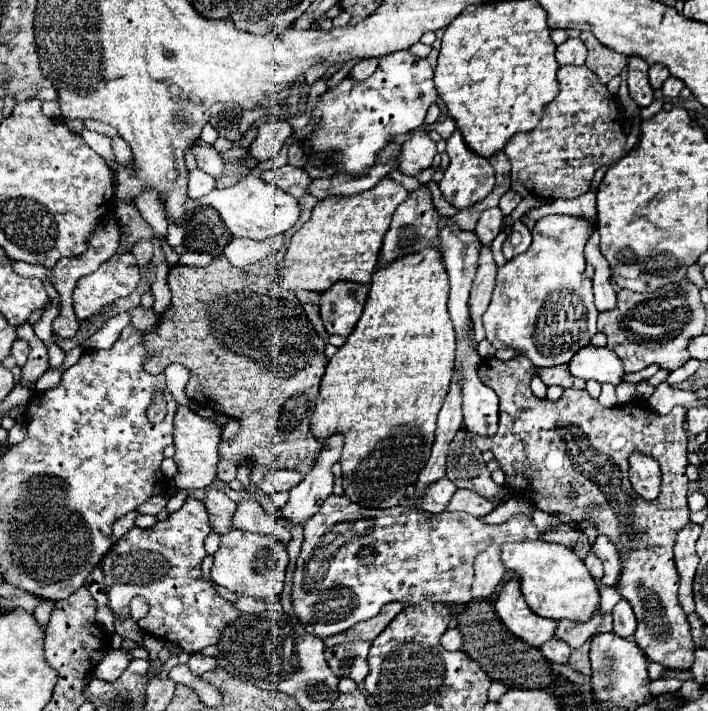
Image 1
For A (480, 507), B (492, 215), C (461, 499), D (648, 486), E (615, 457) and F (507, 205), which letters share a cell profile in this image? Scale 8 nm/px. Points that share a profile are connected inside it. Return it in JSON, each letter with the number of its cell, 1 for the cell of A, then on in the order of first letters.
{"A":1,"B":2,"C":1,"D":3,"E":4,"F":5}

